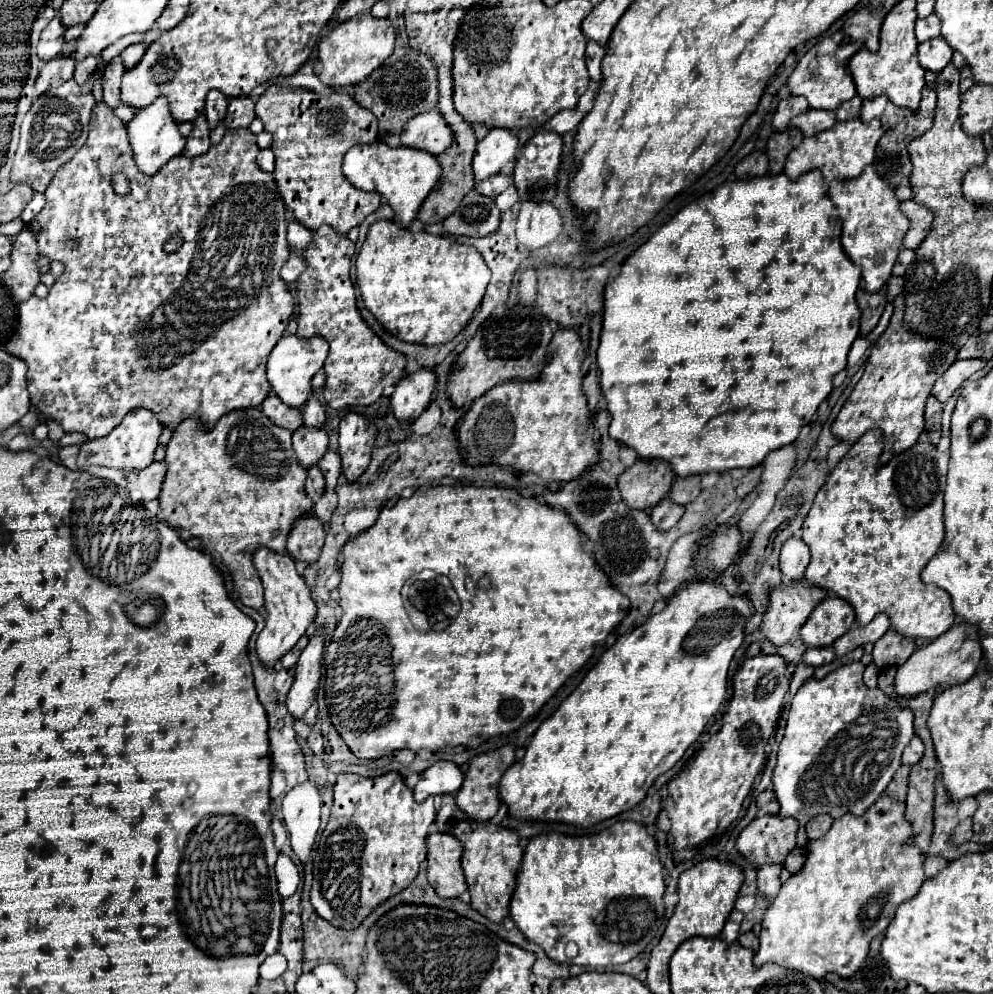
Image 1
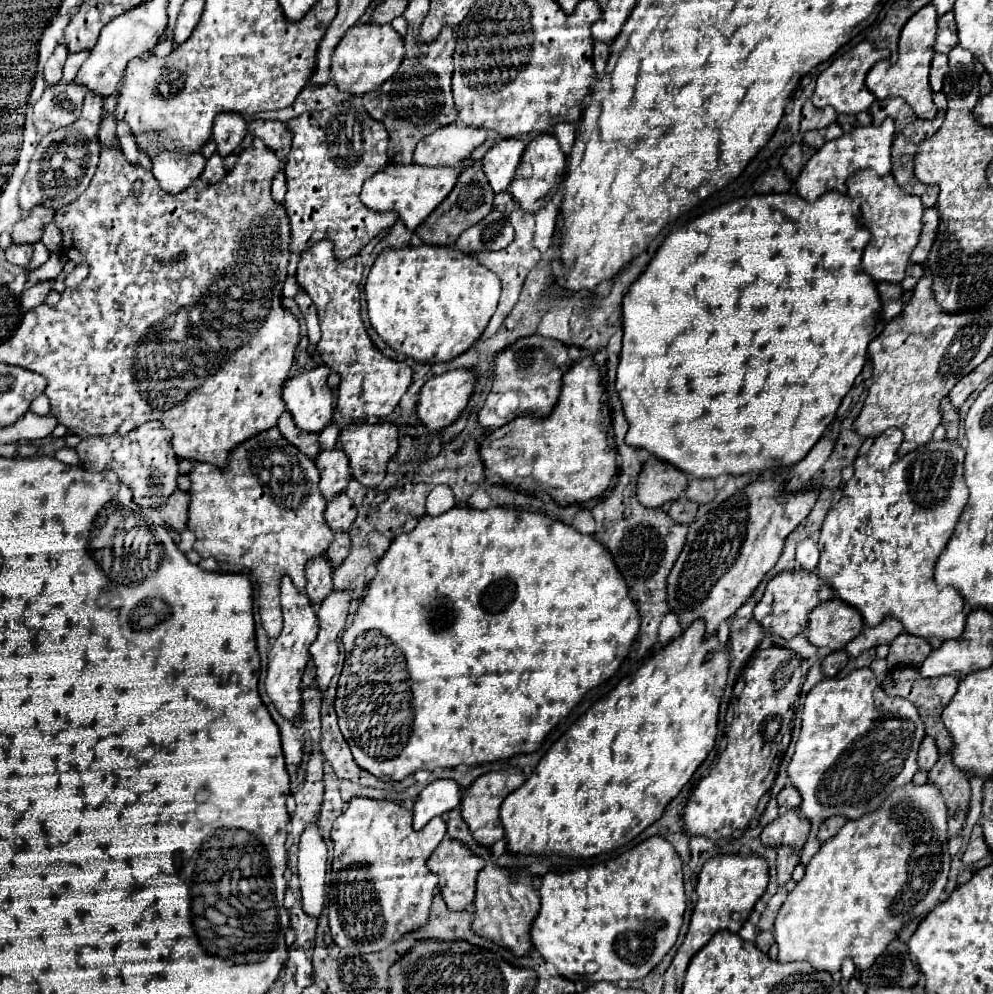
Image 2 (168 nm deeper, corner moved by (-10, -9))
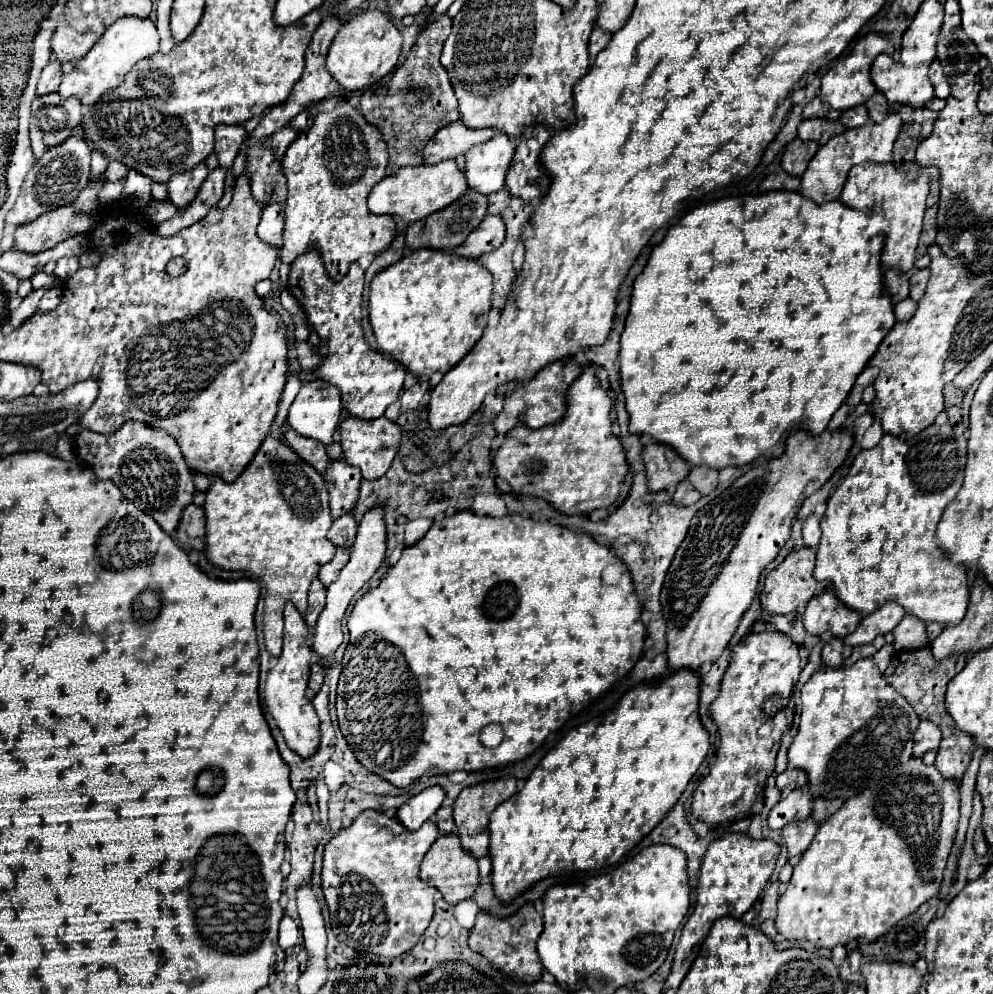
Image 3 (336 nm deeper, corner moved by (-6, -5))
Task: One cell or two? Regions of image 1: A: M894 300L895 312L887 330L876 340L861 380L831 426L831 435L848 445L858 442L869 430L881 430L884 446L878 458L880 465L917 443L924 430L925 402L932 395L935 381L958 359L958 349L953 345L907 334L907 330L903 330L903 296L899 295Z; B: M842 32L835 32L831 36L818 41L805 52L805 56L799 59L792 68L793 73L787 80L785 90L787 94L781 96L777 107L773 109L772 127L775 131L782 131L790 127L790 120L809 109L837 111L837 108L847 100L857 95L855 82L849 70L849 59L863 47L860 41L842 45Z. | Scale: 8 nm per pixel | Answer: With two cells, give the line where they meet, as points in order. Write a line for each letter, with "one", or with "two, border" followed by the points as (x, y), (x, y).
A: one
B: two, border (787, 94), (802, 96), (810, 108)

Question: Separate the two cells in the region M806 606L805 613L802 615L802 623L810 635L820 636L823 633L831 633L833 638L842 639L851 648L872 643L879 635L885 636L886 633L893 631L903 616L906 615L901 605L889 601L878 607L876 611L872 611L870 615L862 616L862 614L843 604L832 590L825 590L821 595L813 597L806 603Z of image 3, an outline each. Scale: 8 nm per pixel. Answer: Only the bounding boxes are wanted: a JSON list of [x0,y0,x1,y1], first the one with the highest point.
[[802,590,862,639],[842,601,905,648]]

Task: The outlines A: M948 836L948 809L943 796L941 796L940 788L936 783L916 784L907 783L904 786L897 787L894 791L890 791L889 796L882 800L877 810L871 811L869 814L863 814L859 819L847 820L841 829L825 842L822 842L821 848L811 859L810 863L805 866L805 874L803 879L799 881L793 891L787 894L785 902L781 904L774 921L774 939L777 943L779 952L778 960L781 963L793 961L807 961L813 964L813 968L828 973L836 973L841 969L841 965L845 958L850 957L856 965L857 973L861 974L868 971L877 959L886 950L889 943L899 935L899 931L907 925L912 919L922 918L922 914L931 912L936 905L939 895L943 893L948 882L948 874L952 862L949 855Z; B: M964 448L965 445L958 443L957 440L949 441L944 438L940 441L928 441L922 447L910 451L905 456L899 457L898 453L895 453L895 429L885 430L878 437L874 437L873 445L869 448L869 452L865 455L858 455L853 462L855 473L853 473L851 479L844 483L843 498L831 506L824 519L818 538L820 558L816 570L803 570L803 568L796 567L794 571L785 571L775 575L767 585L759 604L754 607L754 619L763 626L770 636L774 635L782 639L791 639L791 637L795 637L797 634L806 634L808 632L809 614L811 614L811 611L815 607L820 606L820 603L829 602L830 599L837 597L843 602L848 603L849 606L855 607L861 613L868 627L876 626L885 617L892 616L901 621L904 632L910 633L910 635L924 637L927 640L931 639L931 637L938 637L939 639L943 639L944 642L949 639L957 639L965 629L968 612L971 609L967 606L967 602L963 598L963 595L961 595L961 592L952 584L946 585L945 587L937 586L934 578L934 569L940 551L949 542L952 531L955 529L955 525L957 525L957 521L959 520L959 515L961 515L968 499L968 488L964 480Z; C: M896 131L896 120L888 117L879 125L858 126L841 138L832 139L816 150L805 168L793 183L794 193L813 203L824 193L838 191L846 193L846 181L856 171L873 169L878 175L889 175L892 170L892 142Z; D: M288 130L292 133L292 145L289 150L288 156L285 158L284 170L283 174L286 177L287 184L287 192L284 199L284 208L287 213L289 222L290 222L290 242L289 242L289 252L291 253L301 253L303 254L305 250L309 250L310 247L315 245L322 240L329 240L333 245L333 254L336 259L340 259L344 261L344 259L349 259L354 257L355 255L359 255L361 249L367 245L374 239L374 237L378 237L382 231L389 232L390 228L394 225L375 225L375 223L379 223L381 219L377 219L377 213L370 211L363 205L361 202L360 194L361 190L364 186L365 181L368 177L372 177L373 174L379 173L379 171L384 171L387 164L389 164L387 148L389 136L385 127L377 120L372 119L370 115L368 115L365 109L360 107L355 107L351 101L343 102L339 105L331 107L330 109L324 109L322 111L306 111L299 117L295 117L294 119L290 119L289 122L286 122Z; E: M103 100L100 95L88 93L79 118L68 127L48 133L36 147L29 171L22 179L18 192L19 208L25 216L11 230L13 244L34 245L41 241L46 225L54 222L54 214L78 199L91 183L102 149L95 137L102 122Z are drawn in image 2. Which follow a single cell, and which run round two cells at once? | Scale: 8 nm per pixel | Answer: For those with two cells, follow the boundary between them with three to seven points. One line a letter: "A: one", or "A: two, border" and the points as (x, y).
A: one
B: two, border (816, 570), (815, 573), (829, 585), (835, 596)
C: one
D: one
E: two, border (55, 212), (49, 206), (37, 205), (25, 215)

